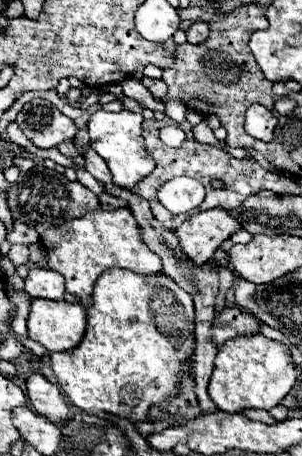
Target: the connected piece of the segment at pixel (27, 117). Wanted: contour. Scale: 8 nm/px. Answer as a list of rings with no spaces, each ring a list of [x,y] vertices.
[[[34,99],[26,103],[20,109],[16,123],[22,133],[42,149],[56,147],[62,141],[72,141],[78,131],[76,123],[46,99]]]

